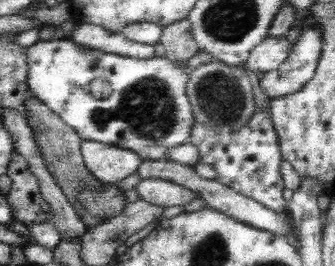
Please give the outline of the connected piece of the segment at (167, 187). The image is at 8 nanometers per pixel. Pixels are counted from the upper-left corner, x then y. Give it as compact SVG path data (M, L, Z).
M163 179L139 181L135 191L137 191L139 200L163 209L168 207L185 207L189 202L193 202L193 200L197 200L200 197L198 193L180 184Z

